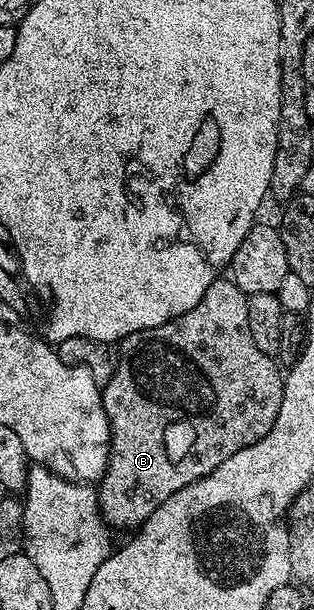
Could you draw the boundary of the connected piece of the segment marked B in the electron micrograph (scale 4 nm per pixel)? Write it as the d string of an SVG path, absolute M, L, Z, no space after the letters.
M221 278L202 294L202 302L194 306L194 310L186 310L178 318L166 322L157 328L135 332L119 341L118 359L114 374L103 385L104 409L108 415L108 421L112 427L112 442L108 449L108 468L98 481L98 495L100 497L100 515L104 518L104 523L109 529L129 528L135 530L170 498L170 494L178 494L182 486L190 486L190 482L198 482L198 478L208 476L230 454L238 454L238 450L249 448L258 438L262 438L274 426L274 418L278 418L278 410L282 406L282 394L284 393L284 376L278 367L277 361L271 356L267 356L262 350L258 350L258 342L250 334L250 314L248 313L248 293L239 288L230 278Z

